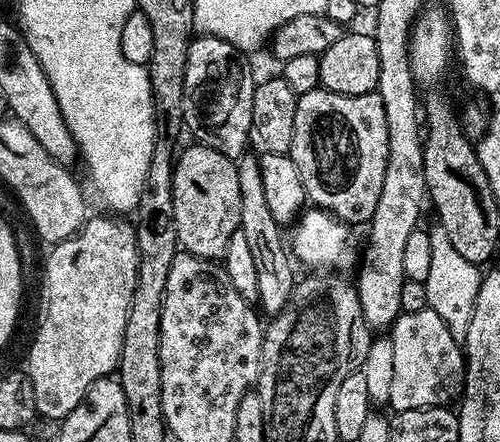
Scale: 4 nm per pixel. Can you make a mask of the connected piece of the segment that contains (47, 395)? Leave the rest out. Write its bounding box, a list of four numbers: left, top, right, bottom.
[24,213,138,421]

